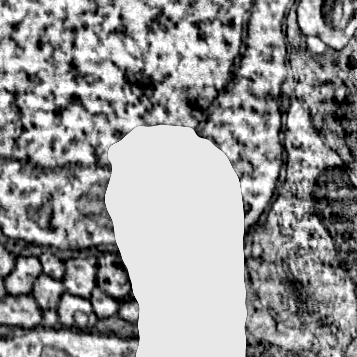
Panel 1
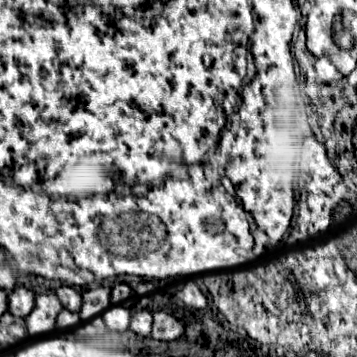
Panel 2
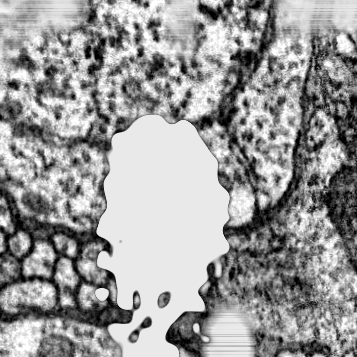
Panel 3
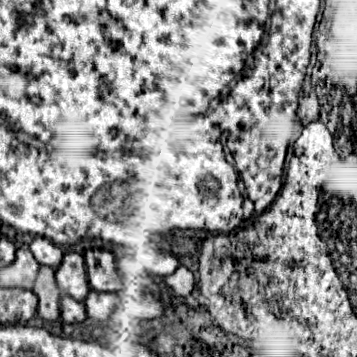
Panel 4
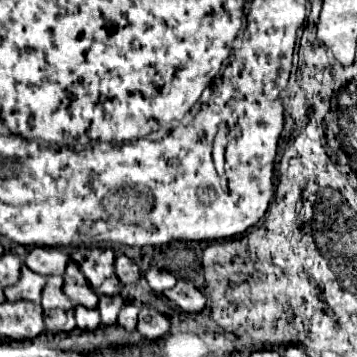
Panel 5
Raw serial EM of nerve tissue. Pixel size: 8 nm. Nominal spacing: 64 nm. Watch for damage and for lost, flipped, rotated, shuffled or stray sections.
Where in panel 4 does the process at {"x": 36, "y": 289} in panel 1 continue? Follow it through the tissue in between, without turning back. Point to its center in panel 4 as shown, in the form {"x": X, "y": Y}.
{"x": 45, "y": 289}

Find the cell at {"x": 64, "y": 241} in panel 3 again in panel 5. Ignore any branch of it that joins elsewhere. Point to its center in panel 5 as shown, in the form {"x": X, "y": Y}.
{"x": 46, "y": 262}

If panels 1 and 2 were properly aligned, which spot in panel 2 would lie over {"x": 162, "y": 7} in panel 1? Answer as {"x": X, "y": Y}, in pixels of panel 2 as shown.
{"x": 171, "y": 35}

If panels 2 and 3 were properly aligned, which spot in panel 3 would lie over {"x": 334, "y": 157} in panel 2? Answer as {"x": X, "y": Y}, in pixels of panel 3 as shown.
{"x": 343, "y": 127}

